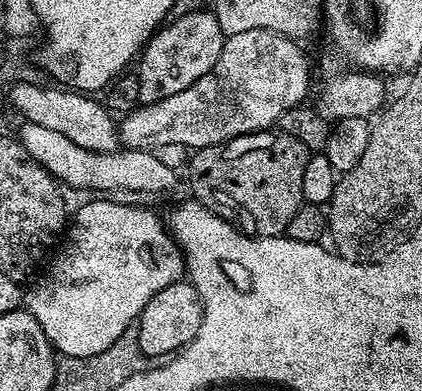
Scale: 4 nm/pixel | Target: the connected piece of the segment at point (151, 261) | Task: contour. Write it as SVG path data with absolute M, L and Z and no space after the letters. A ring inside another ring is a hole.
M117 198L95 199L99 200L89 200L74 216L72 213L63 243L48 261L49 269L47 264L27 293L27 311L43 326L43 334L65 358L87 358L116 344L159 290L178 283L186 275L185 258L162 217L160 220L149 208L120 204Z

